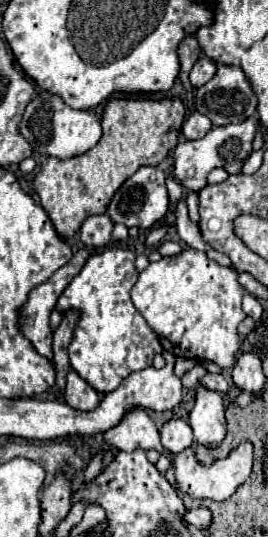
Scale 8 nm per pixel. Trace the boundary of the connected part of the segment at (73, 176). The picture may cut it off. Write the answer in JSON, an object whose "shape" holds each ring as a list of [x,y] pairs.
{"shape":[[[111,97],[107,99],[99,143],[85,155],[73,159],[49,157],[35,175],[33,189],[41,207],[53,221],[57,233],[65,239],[73,237],[89,213],[105,213],[113,193],[141,165],[159,165],[175,147],[185,119],[185,107],[177,97],[147,99],[147,97]]]}

